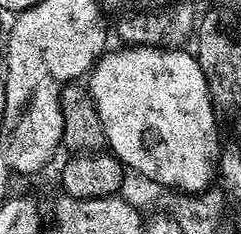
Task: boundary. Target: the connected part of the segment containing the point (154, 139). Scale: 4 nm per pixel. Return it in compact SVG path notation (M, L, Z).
M154 46L120 49L103 53L86 82L102 120L107 149L129 171L148 176L160 187L185 195L206 191L220 168L222 137L216 127L218 110L195 53Z

